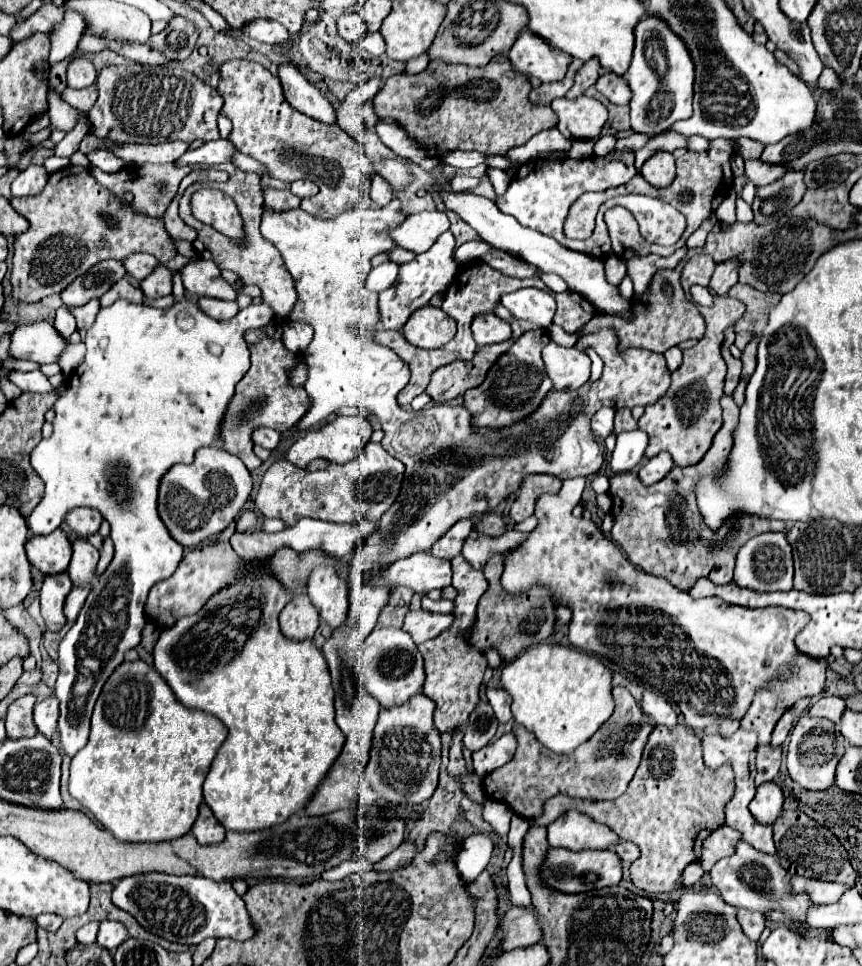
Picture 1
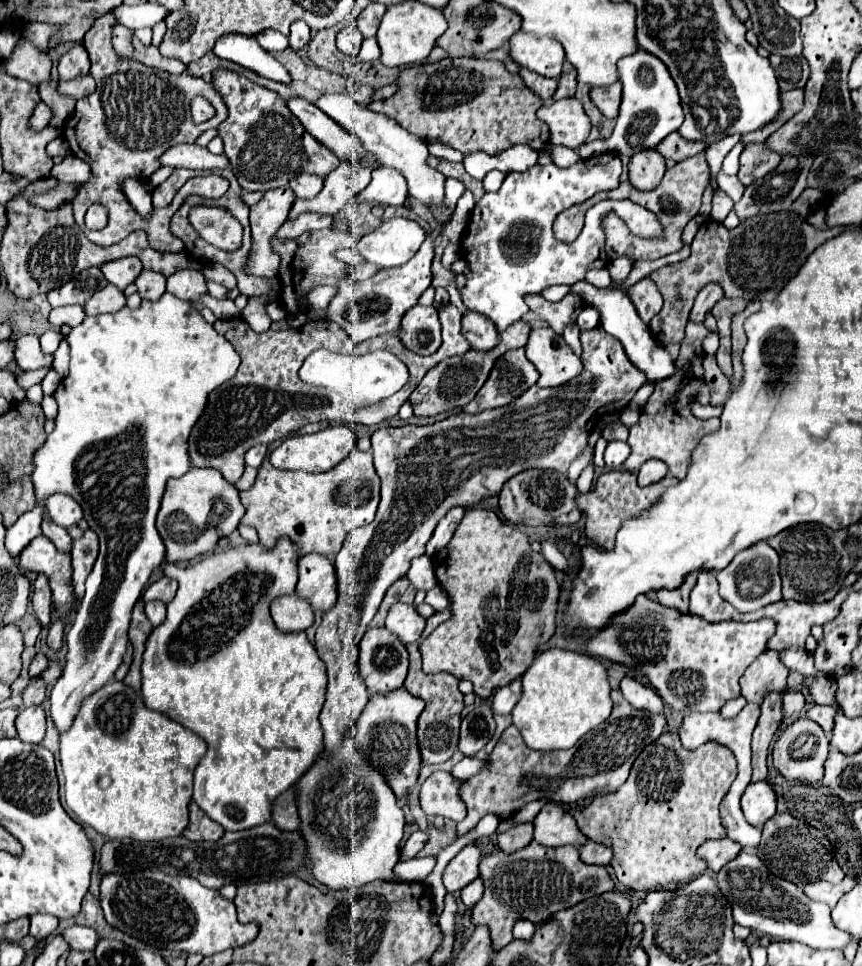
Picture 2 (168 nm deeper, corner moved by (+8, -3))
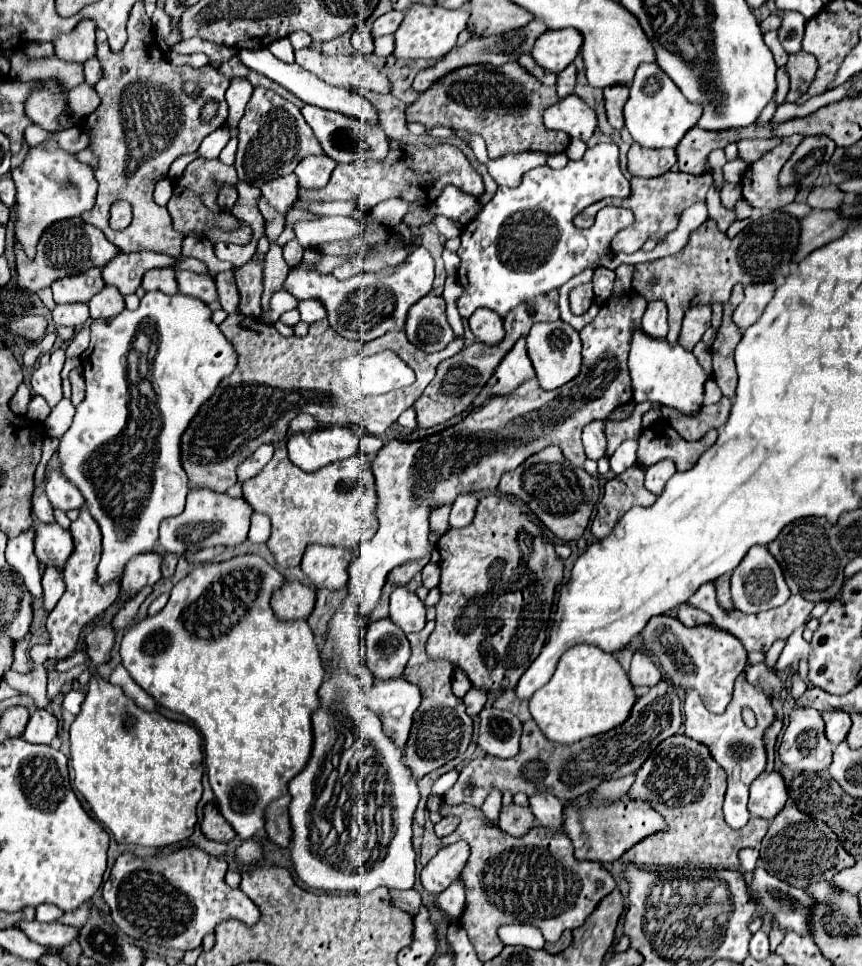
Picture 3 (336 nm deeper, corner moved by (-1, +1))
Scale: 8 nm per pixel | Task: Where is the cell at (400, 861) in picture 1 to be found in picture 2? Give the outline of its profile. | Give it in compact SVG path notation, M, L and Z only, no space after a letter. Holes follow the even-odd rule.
M414 832L414 834L406 840L406 844L402 846L402 850L400 850L400 860L416 858L416 854L424 848L426 840L428 840L428 834L426 834L426 832Z

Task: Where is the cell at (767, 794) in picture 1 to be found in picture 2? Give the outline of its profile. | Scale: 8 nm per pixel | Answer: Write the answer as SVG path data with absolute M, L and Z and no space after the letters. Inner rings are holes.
M752 782L742 796L742 812L752 826L762 826L776 814L776 794L768 782Z

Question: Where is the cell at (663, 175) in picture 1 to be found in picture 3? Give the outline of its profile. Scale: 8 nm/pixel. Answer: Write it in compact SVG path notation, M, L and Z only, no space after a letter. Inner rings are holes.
M633 144L629 148L627 158L629 158L627 170L633 176L653 178L653 176L661 176L671 170L671 166L677 162L677 152L673 148L651 150L651 148L643 148L639 144Z

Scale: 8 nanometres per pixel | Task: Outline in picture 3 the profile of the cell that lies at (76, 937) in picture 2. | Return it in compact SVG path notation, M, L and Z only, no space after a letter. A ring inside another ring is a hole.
M31 920L31 922L19 922L17 926L19 930L23 930L27 934L29 940L41 944L41 946L47 946L47 948L63 948L65 944L69 944L71 940L77 940L77 934L79 930L73 928L73 926L65 926L61 922L49 922L49 924L43 924L39 920Z

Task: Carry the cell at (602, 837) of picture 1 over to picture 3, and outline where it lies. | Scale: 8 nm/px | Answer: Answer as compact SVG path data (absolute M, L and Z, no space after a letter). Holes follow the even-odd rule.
M533 794L529 796L529 808L535 814L537 822L549 830L561 830L563 824L563 804L551 794Z

